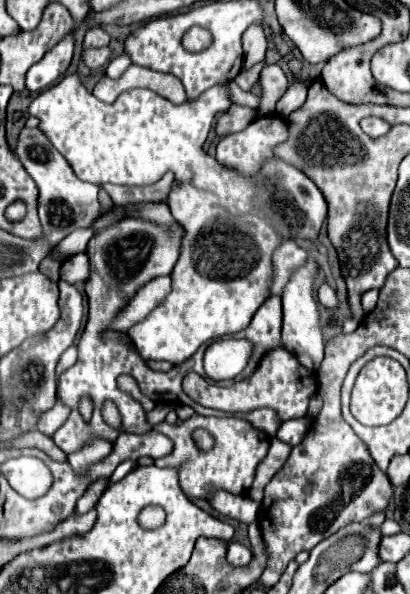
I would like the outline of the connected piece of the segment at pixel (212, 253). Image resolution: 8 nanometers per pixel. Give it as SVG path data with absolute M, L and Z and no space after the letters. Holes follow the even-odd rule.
M78 73L66 75L54 87L42 91L28 107L32 117L40 119L38 129L48 137L48 141L66 157L78 179L104 185L146 185L158 181L164 171L174 171L178 179L178 189L168 197L168 207L174 219L184 227L186 237L182 241L180 259L172 271L172 291L152 309L146 319L134 323L128 329L142 359L170 361L180 365L188 361L206 339L218 339L222 335L232 335L248 327L254 311L268 299L270 279L272 279L272 253L282 239L310 237L316 243L318 231L326 219L326 199L316 183L300 169L284 161L268 161L258 179L244 179L236 171L224 169L214 157L206 155L202 145L212 129L216 113L228 111L232 105L230 83L214 85L204 91L196 101L174 105L150 89L130 89L124 91L116 103L106 105L86 91ZM276 213L276 225L270 215Z

